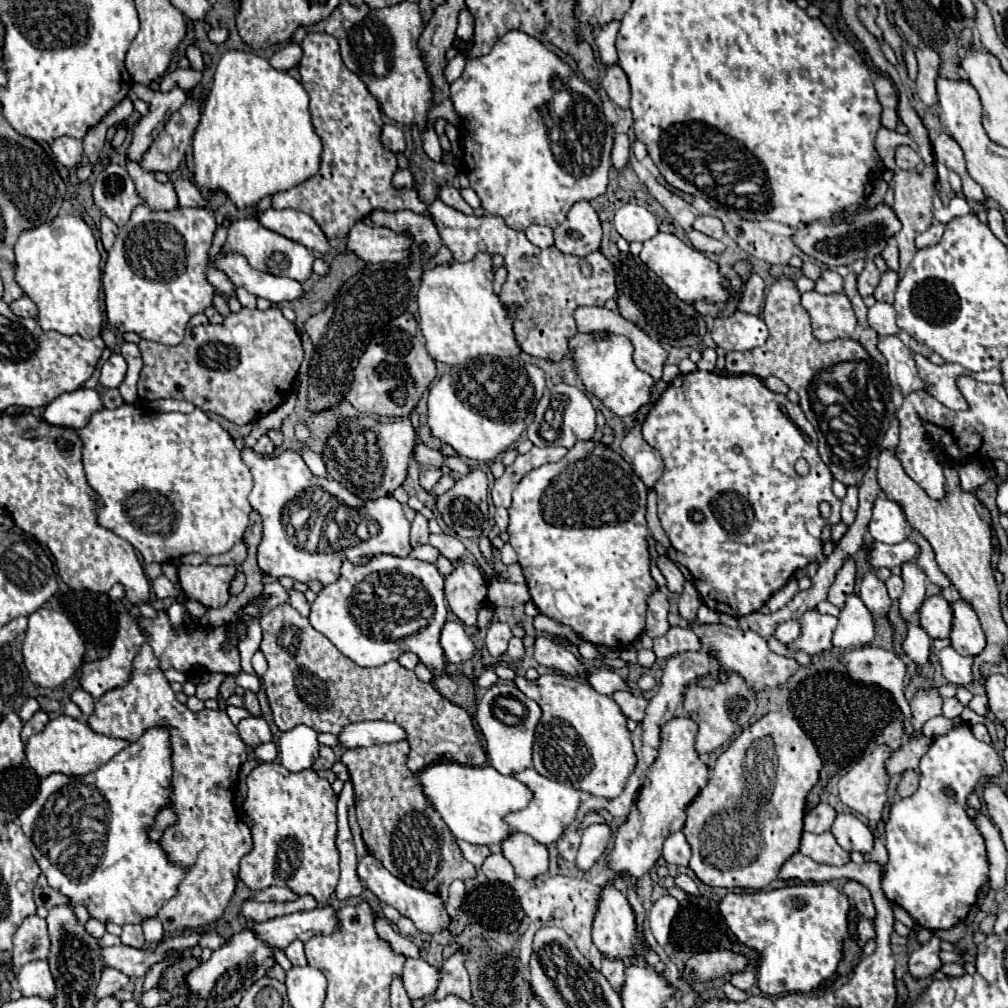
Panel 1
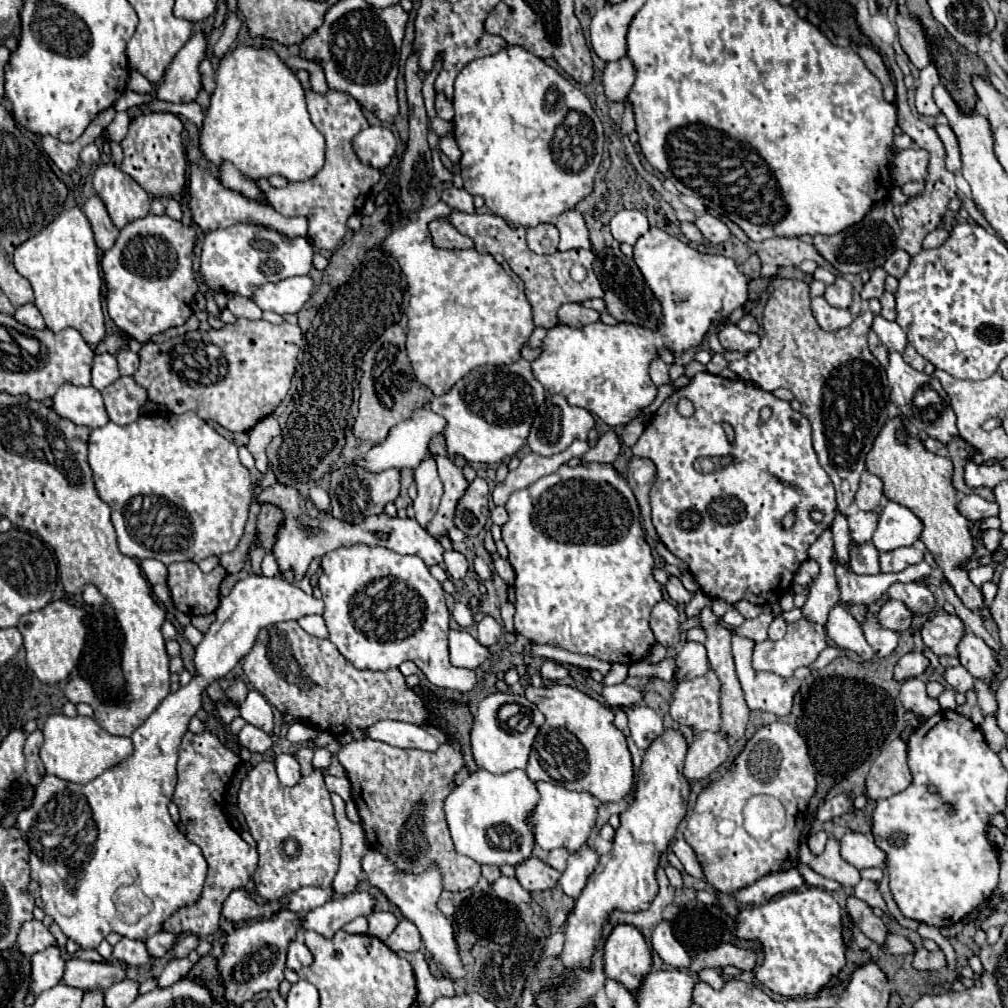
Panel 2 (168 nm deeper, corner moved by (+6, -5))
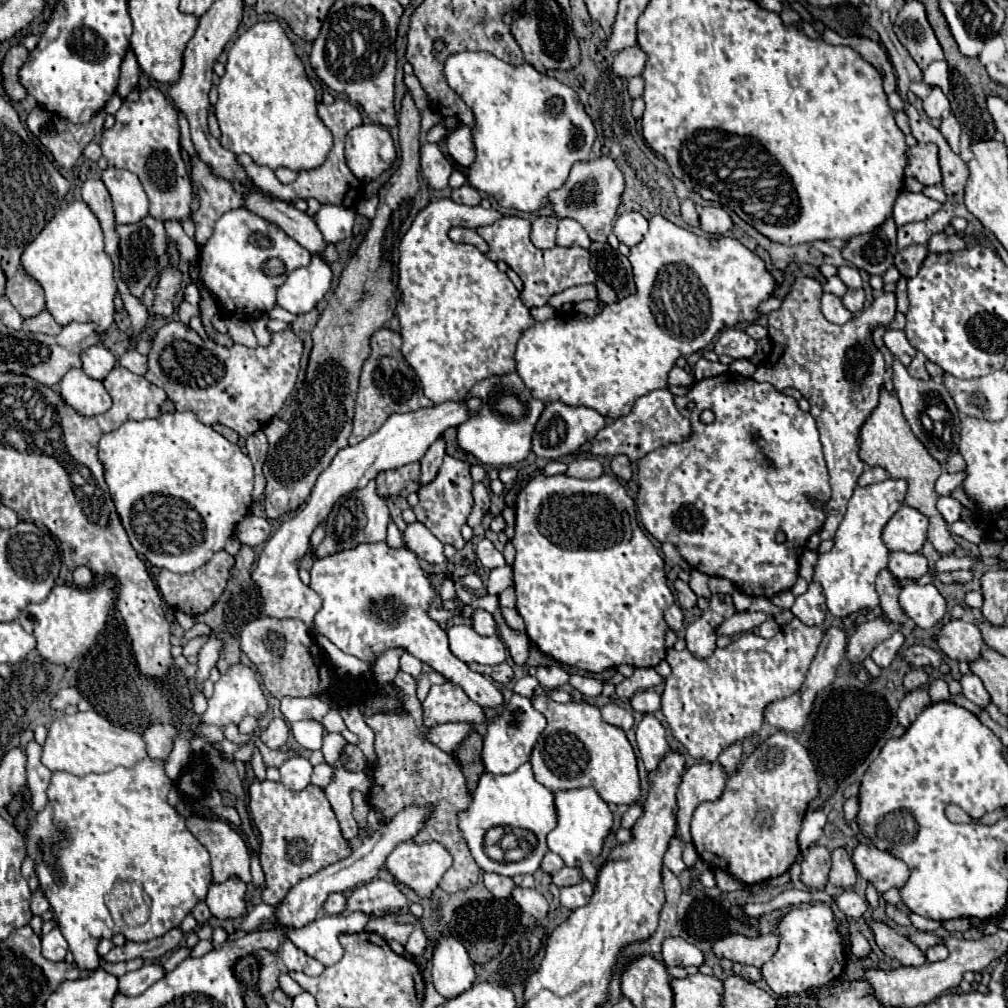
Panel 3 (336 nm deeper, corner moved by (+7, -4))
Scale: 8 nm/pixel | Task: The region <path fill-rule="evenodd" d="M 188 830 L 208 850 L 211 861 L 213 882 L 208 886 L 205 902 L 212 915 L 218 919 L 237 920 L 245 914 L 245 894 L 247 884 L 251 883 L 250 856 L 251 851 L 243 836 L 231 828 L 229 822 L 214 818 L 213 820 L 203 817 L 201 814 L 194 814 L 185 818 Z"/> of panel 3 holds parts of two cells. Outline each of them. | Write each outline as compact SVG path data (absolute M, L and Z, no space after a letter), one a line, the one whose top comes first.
M197 813L189 818L185 818L185 823L187 824L188 830L192 832L192 835L208 850L213 883L222 883L230 876L238 876L244 883L251 883L250 848L243 836L231 828L229 822L225 822L221 818L211 820Z
M230 876L222 883L210 883L205 902L212 915L218 919L237 920L245 914L247 884L238 876Z

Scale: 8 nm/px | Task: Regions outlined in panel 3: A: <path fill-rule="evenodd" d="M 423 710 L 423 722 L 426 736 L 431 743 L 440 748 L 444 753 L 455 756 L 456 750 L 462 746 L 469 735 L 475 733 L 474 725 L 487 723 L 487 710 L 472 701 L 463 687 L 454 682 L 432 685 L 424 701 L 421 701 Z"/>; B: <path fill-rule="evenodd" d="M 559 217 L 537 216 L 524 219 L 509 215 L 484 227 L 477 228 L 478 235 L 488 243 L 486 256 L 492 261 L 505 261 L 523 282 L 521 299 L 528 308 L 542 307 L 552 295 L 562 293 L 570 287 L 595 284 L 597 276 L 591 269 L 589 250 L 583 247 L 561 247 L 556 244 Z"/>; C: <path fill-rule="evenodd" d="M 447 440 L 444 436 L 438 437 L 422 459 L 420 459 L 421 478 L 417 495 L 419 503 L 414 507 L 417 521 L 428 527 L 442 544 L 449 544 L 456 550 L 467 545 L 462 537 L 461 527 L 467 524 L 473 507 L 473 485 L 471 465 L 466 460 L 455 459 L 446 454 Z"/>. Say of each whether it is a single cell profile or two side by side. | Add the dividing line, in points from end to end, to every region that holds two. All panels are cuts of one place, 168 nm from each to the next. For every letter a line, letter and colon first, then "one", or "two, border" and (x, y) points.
A: two, border (472, 724), (469, 721), (450, 721), (443, 722), (431, 729), (426, 729)
B: two, border (531, 219), (530, 240), (536, 246), (539, 248), (550, 248), (557, 244)
C: two, border (445, 453), (436, 474), (427, 483), (420, 484)

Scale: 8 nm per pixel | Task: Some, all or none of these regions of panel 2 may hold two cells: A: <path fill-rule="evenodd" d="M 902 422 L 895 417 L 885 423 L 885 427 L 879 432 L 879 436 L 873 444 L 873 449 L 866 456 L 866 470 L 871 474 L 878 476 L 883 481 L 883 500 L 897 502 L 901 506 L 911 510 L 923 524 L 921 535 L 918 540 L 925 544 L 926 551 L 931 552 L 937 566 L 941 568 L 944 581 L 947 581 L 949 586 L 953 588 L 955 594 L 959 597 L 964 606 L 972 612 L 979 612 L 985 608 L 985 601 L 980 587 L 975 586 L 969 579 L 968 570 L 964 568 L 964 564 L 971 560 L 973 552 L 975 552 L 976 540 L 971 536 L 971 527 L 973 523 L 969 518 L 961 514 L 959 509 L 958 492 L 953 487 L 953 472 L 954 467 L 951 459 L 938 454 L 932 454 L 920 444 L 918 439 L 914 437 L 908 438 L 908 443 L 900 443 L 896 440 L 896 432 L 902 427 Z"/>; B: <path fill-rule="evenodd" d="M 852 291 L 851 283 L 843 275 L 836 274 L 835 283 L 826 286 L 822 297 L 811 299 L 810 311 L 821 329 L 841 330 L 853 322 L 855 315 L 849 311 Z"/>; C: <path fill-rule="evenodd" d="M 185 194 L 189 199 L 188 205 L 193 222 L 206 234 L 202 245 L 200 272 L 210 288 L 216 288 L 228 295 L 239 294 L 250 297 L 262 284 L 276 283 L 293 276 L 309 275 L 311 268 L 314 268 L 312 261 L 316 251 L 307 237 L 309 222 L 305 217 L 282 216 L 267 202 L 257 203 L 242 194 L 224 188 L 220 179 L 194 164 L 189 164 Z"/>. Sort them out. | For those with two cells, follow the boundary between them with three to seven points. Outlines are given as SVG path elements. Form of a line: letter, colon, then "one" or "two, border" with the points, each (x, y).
A: one
B: two, border (821, 297), (836, 307), (848, 309)
C: two, border (205, 233), (235, 223), (252, 223), (274, 229), (289, 238), (306, 237)

